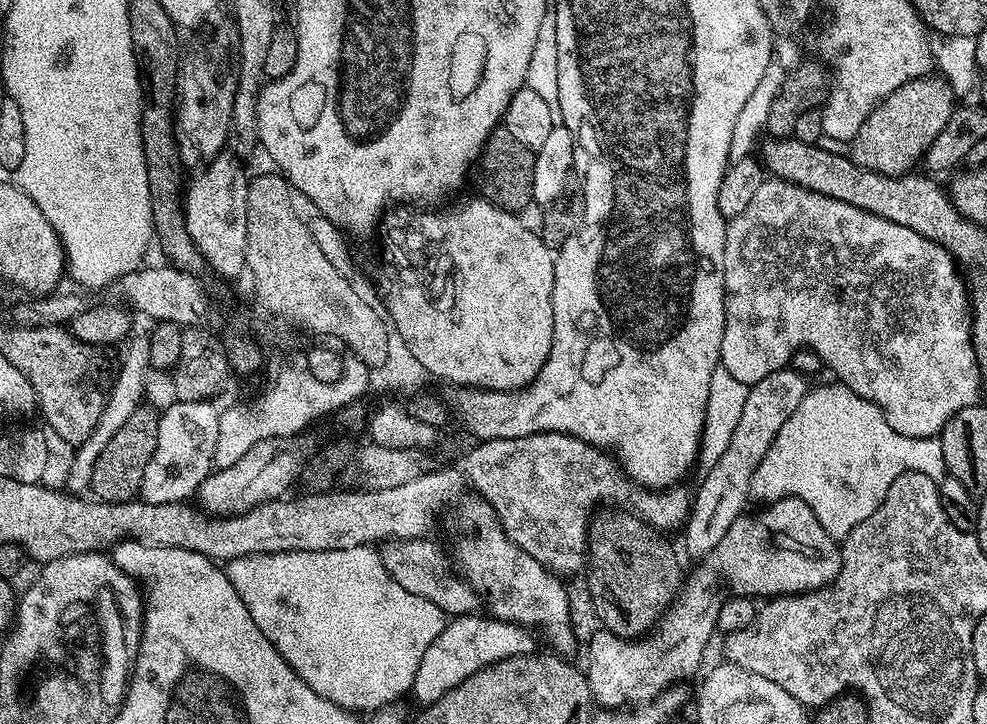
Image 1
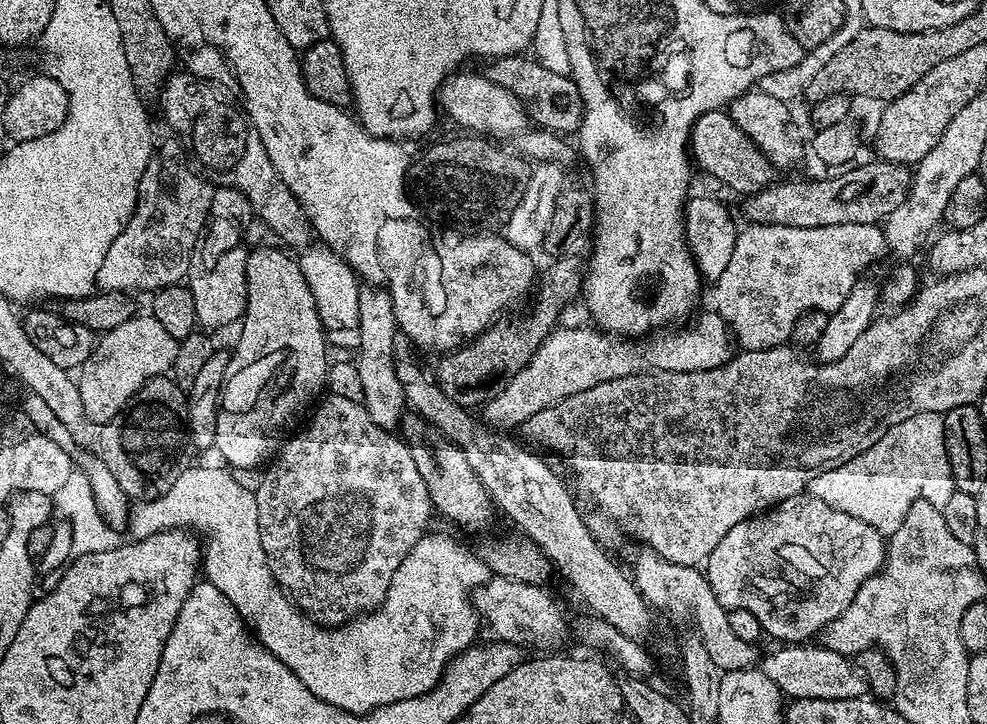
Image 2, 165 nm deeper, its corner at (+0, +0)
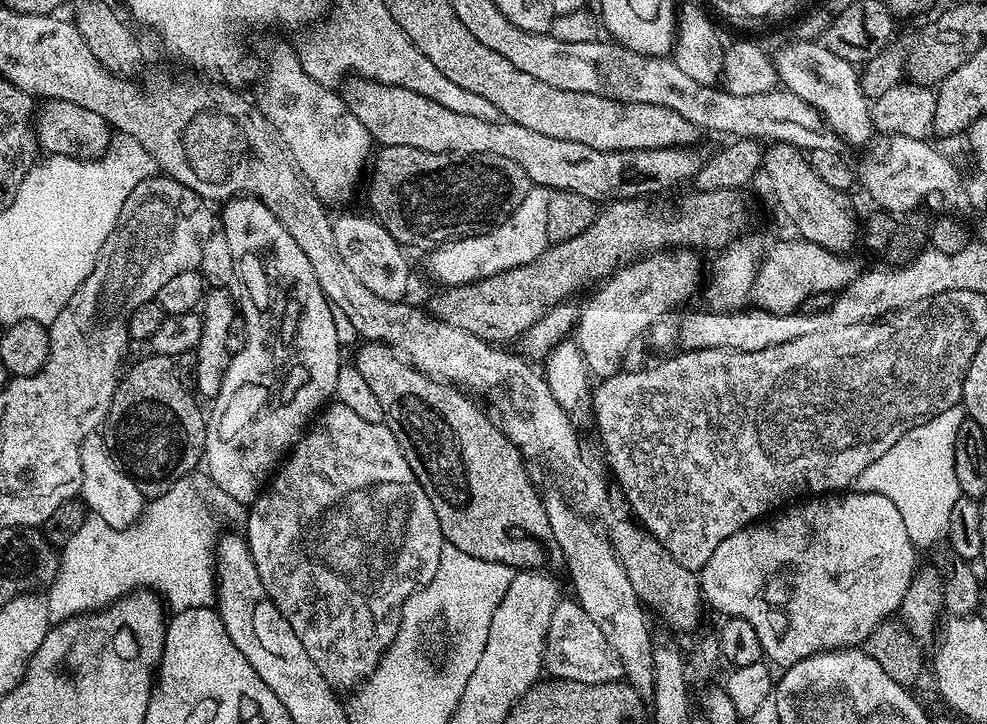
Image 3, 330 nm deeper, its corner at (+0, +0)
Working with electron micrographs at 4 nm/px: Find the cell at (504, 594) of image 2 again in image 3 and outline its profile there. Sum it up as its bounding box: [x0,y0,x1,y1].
[543,598,623,685]

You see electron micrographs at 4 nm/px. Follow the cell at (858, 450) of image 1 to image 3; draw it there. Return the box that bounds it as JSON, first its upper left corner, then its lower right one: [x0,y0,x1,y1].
[855,406,965,550]

